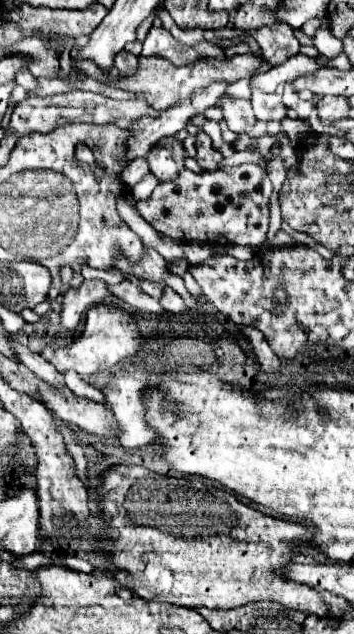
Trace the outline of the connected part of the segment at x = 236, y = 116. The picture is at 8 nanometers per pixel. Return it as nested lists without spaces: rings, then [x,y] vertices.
[[[223,98],[219,106],[221,106],[221,110],[223,110],[223,118],[225,118],[227,126],[229,126],[233,132],[237,132],[237,134],[245,132],[247,126],[253,126],[257,122],[248,100]]]

